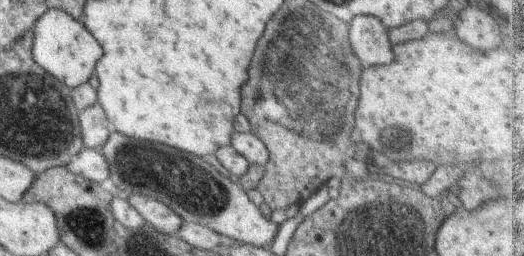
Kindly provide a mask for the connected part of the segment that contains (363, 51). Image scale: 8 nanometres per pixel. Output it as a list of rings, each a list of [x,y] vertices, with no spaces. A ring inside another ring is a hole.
[[[375,16],[353,18],[348,32],[353,53],[366,67],[391,64],[393,45],[388,37],[389,29]]]

